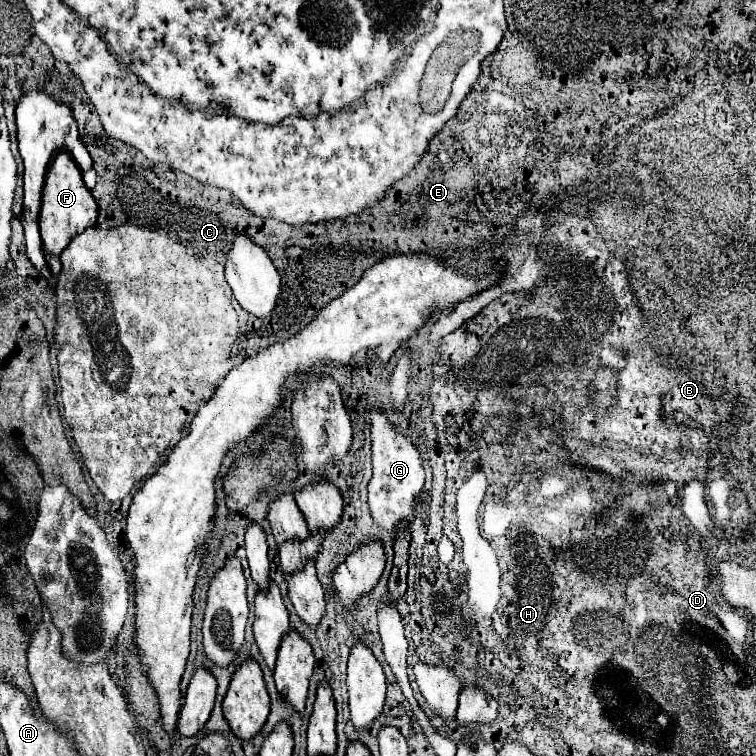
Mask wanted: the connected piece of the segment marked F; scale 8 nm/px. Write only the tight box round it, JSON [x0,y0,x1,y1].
[40,152,98,276]

